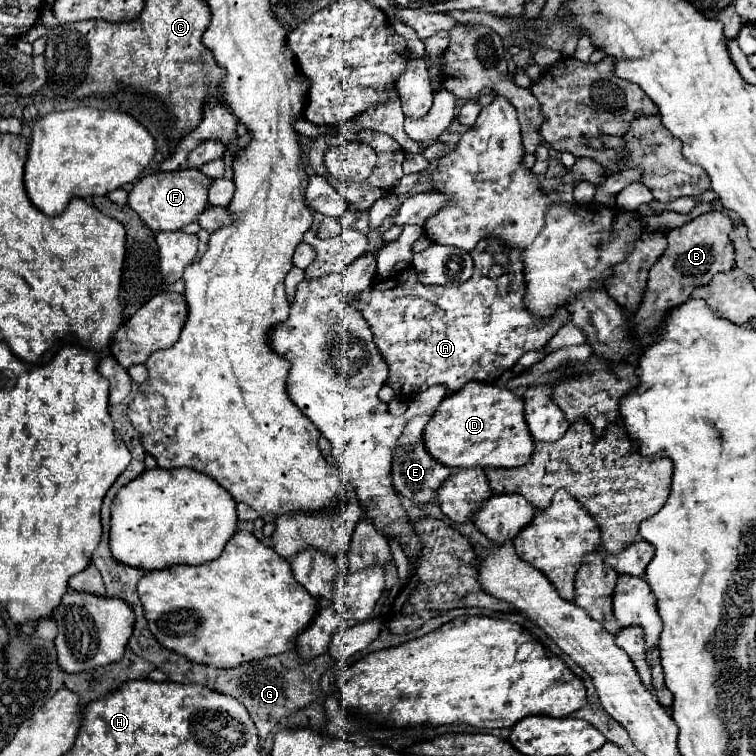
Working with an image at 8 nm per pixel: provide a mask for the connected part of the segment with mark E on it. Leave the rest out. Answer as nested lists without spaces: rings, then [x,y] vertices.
[[[418,415],[418,417],[412,417],[404,425],[402,437],[398,439],[398,447],[394,449],[394,457],[392,457],[394,489],[398,493],[402,493],[404,497],[408,497],[412,501],[420,501],[420,503],[428,503],[430,499],[434,499],[438,485],[454,473],[454,469],[446,469],[446,465],[438,465],[438,461],[434,461],[434,457],[430,457],[430,453],[424,445],[424,427],[426,427],[428,419],[430,419],[430,415]]]

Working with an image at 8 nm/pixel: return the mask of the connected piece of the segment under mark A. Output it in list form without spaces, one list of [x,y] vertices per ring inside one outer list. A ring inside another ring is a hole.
[[[488,237],[482,239],[476,251],[470,255],[474,259],[474,275],[470,277],[470,281],[464,281],[458,287],[432,285],[430,289],[428,285],[422,285],[418,279],[414,279],[416,273],[412,267],[406,267],[404,271],[392,273],[388,279],[378,281],[376,285],[368,287],[358,297],[354,297],[354,307],[362,313],[362,317],[370,325],[374,333],[374,343],[378,345],[380,353],[386,357],[386,363],[390,367],[390,377],[386,385],[390,385],[398,397],[416,395],[418,391],[424,391],[436,383],[444,385],[450,391],[456,391],[462,389],[468,381],[492,381],[496,379],[494,375],[498,371],[514,367],[524,353],[546,347],[548,341],[556,335],[556,331],[570,321],[572,315],[566,309],[560,309],[550,317],[536,317],[526,309],[524,305],[526,281],[520,249],[506,247],[500,239]],[[494,263],[500,263],[504,267],[504,275],[498,279],[488,277],[488,269]],[[432,317],[440,317],[444,323],[442,321],[438,323]]]

